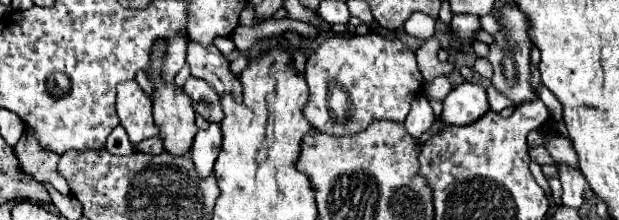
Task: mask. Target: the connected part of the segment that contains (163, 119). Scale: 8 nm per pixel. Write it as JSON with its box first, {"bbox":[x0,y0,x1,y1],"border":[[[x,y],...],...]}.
{"bbox":[146,38,198,156],"border":[[[158,38],[152,46],[152,54],[150,54],[150,66],[146,68],[146,76],[148,80],[154,84],[154,94],[152,94],[152,102],[154,102],[154,120],[160,126],[160,136],[164,138],[164,148],[174,154],[174,156],[182,156],[190,150],[192,140],[198,132],[194,118],[196,112],[192,108],[192,98],[182,90],[182,86],[174,86],[174,82],[166,82],[164,80],[164,58],[166,58],[166,48],[168,48],[168,40],[166,38]]]}

